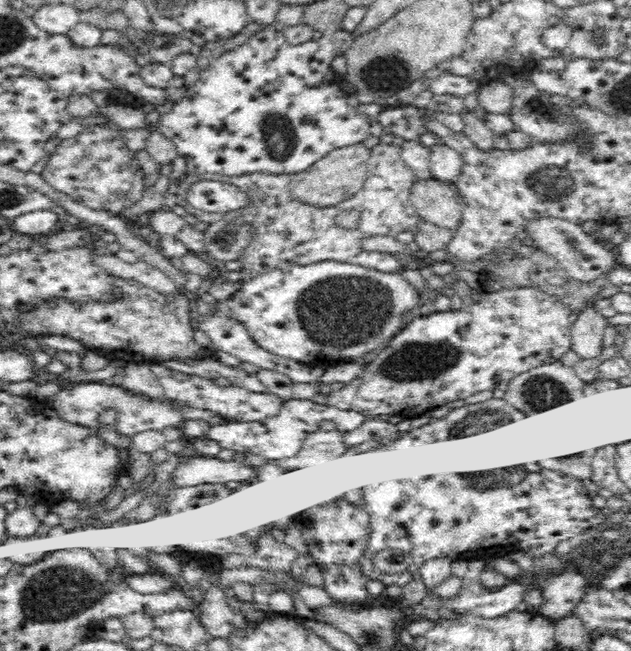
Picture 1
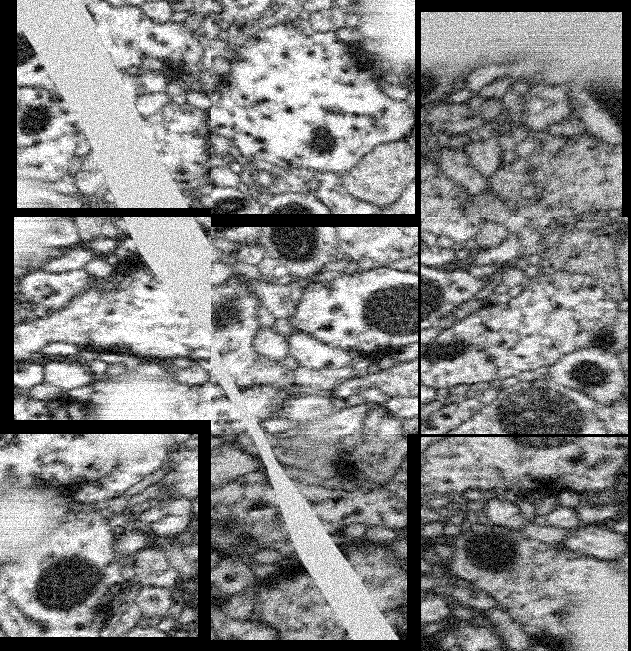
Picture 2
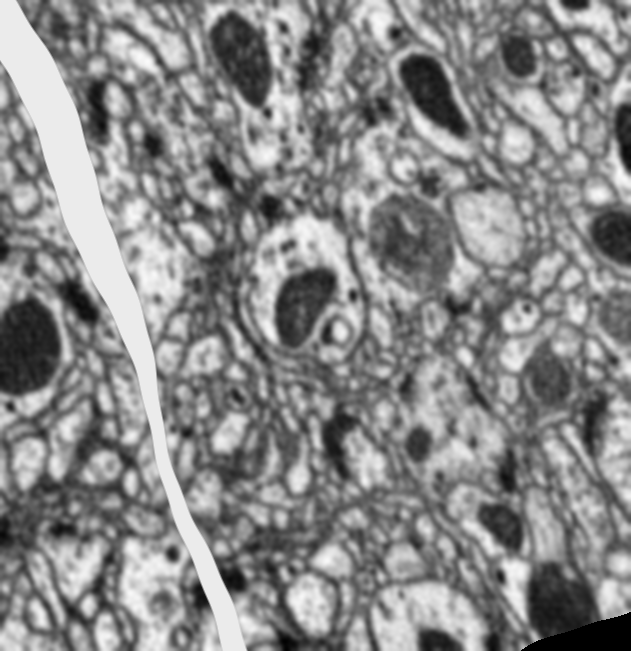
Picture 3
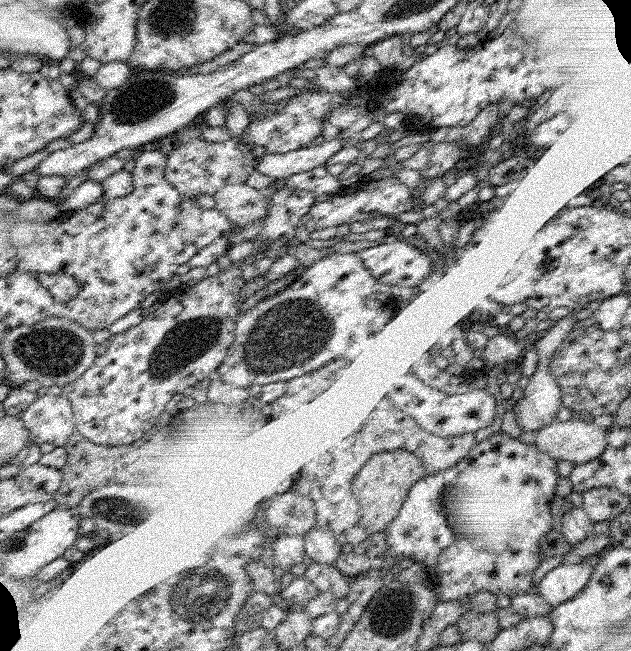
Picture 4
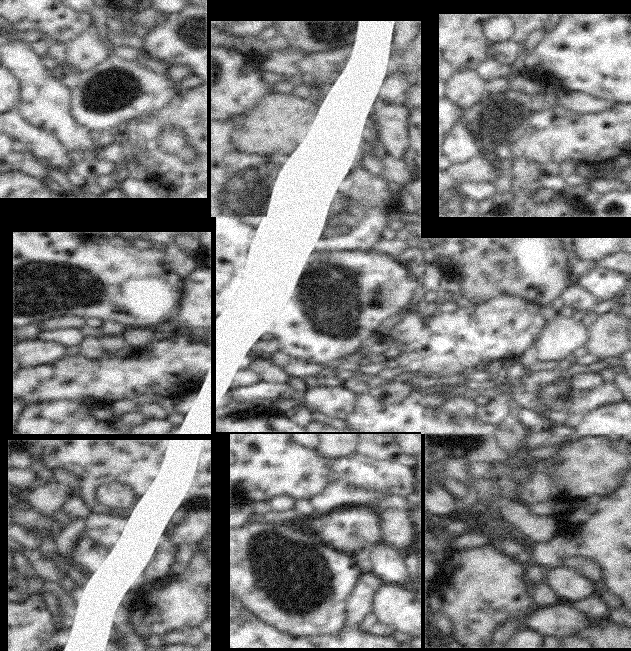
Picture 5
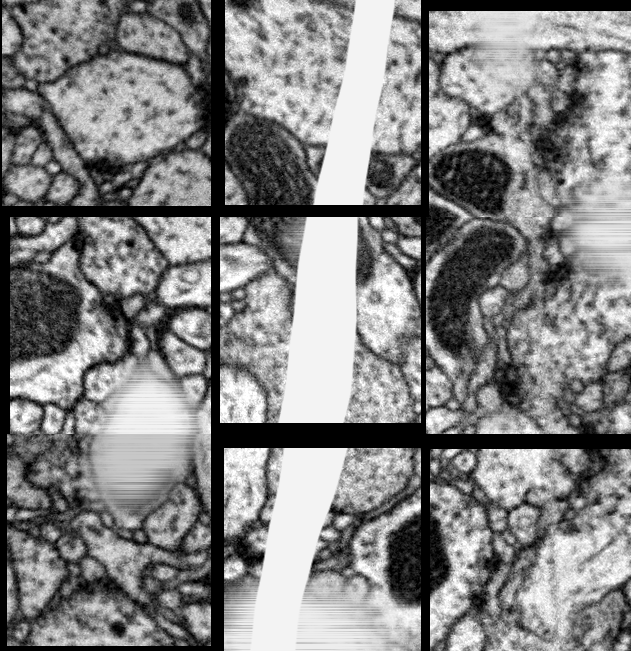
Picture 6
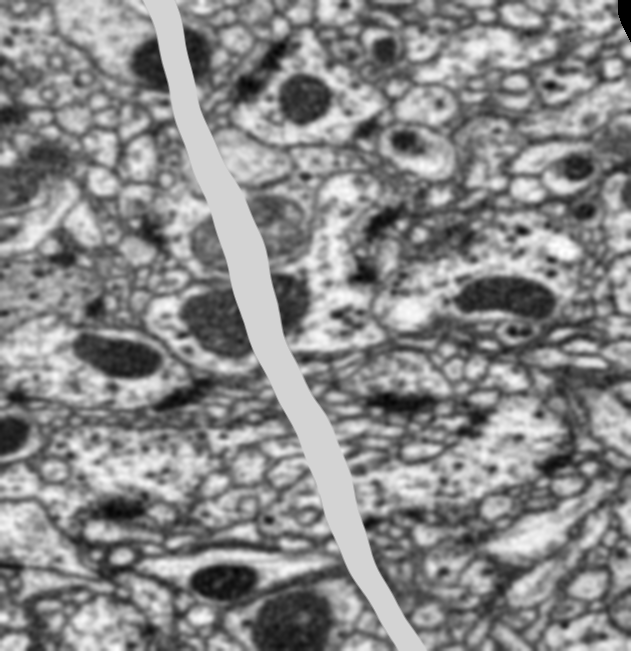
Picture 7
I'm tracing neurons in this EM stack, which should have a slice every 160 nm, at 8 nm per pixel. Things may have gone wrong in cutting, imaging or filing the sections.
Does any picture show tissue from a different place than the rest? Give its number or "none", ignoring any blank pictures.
6

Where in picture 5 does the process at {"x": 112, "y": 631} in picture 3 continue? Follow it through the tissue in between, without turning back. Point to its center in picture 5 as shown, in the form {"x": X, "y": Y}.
{"x": 569, "y": 585}

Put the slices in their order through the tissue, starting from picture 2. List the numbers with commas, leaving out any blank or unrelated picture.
2, 1, 4, 7, 5, 3

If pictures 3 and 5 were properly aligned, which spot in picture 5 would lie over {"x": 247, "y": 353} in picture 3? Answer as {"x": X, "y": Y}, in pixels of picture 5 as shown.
{"x": 357, "y": 376}

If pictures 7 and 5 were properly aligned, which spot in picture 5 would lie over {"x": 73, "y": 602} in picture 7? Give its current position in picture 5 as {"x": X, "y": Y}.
{"x": 510, "y": 547}

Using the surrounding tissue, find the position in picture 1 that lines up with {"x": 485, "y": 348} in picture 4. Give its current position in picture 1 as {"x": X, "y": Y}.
{"x": 178, "y": 245}

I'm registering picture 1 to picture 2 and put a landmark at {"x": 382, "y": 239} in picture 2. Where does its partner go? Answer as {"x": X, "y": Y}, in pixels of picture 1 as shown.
{"x": 323, "y": 235}

